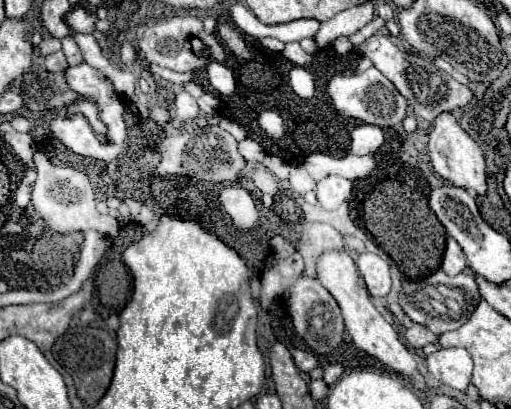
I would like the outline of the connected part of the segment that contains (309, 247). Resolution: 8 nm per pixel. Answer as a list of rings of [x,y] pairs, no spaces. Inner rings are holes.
[[[304,222],[302,224],[302,236],[298,244],[298,252],[302,254],[306,262],[306,276],[314,276],[314,264],[316,258],[330,248],[342,248],[342,234],[336,232],[330,224],[314,224],[314,222]]]

